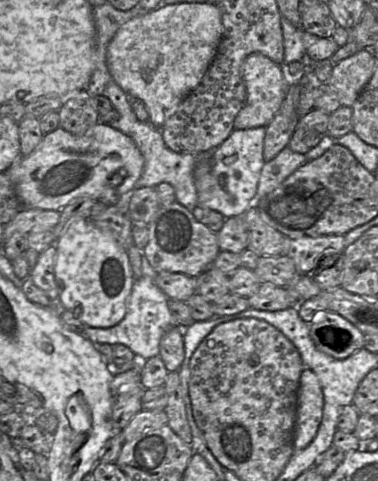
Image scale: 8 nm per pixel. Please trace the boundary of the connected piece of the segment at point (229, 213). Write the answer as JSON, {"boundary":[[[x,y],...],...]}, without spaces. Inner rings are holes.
{"boundary":[[[266,127],[251,129],[234,129],[229,137],[213,150],[214,167],[212,186],[205,192],[205,203],[198,205],[221,213],[226,219],[243,216],[254,204],[258,183],[261,176],[264,160],[264,139]],[[220,175],[227,177],[225,187],[220,185]],[[228,195],[234,196],[234,201],[228,200]]]}

